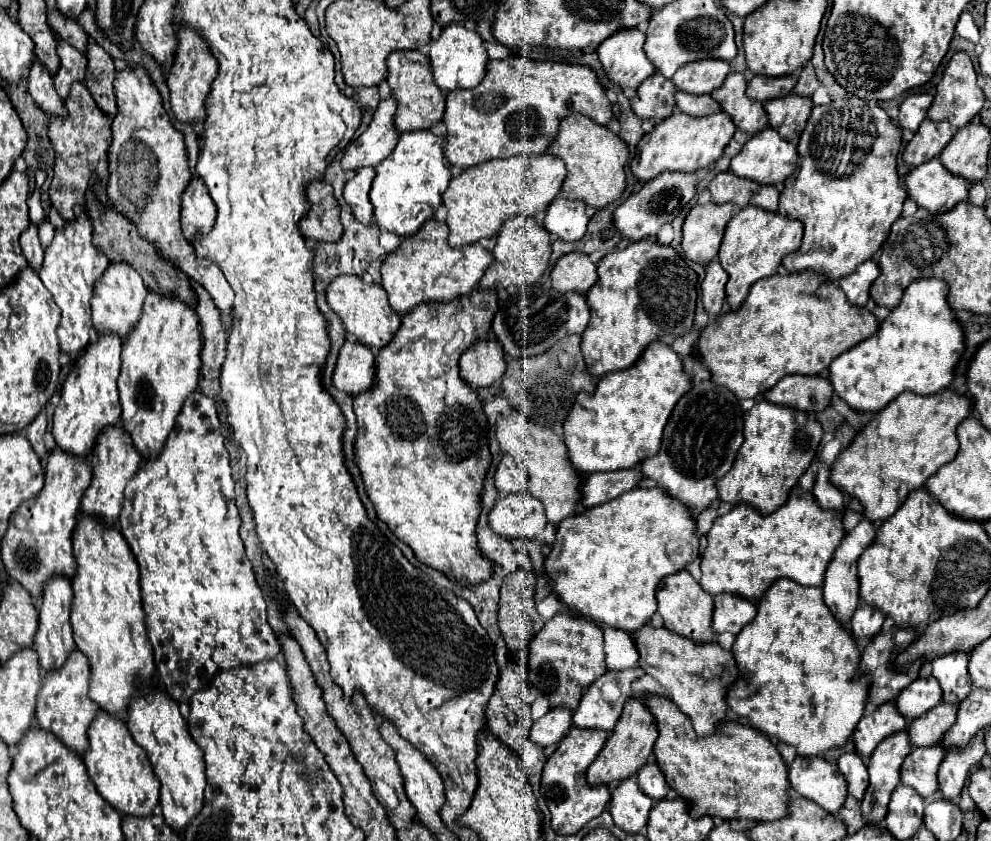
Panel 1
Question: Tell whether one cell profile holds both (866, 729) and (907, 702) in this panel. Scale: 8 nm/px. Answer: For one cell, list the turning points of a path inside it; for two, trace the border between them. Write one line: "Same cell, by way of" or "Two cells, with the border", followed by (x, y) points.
Two cells, with the border (894, 701), (896, 709), (906, 718), (906, 721), (908, 721), (909, 724)

